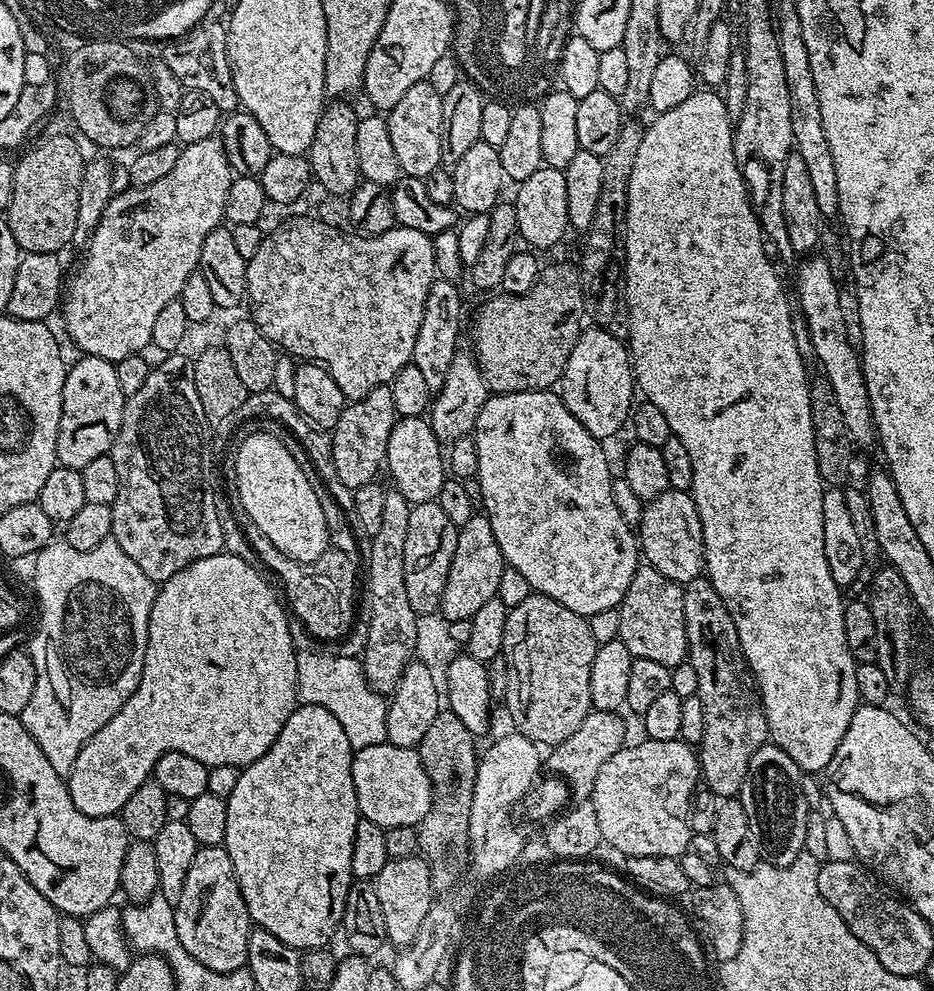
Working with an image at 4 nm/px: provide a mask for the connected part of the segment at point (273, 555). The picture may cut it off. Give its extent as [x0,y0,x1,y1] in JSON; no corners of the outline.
[222,416,362,642]

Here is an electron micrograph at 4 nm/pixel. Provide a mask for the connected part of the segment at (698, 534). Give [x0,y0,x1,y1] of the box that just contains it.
[638,488,705,585]

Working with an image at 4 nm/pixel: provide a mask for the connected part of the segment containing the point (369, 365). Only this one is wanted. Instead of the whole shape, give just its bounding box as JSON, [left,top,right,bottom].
[246,216,438,402]

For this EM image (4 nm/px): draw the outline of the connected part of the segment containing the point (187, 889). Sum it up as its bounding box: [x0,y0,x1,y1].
[174,847,254,972]

